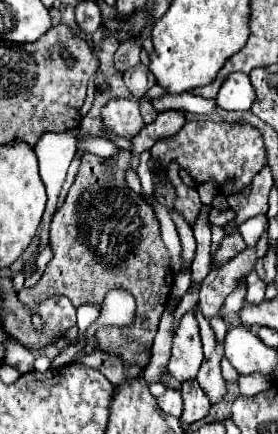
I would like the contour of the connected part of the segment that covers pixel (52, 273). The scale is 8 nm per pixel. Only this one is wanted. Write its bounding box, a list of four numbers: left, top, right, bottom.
[17,148,173,370]

